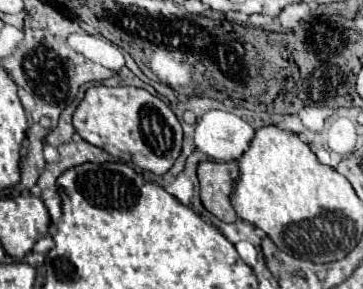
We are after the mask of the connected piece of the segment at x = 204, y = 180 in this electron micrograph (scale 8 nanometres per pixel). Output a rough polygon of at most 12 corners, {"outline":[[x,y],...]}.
{"outline":[[201,162],[203,206],[221,222],[235,222],[229,202],[237,162]]}

